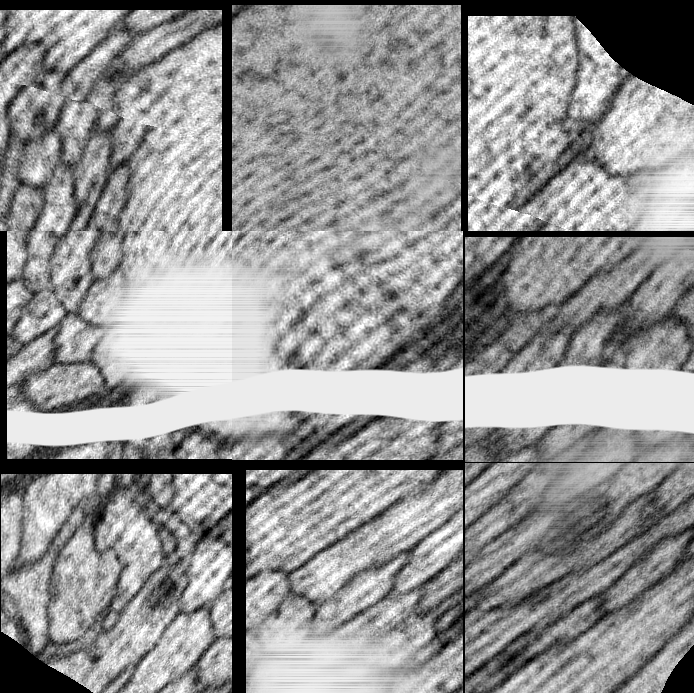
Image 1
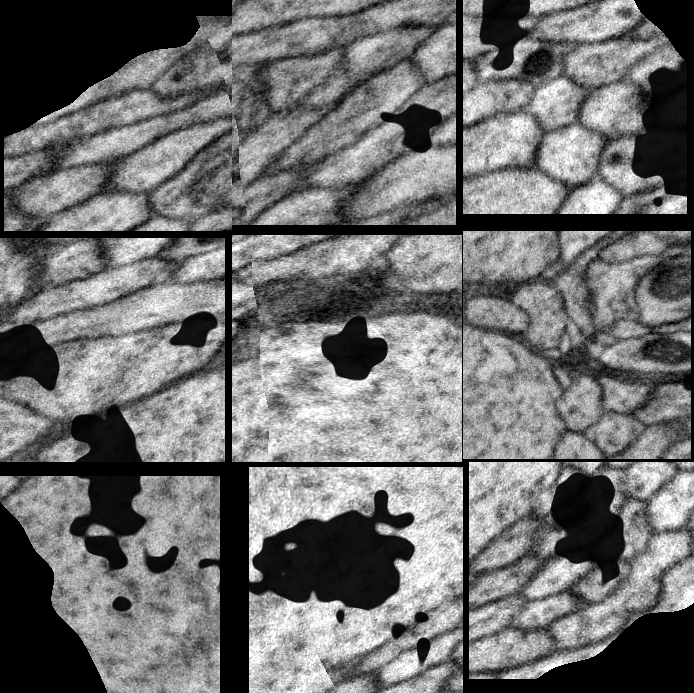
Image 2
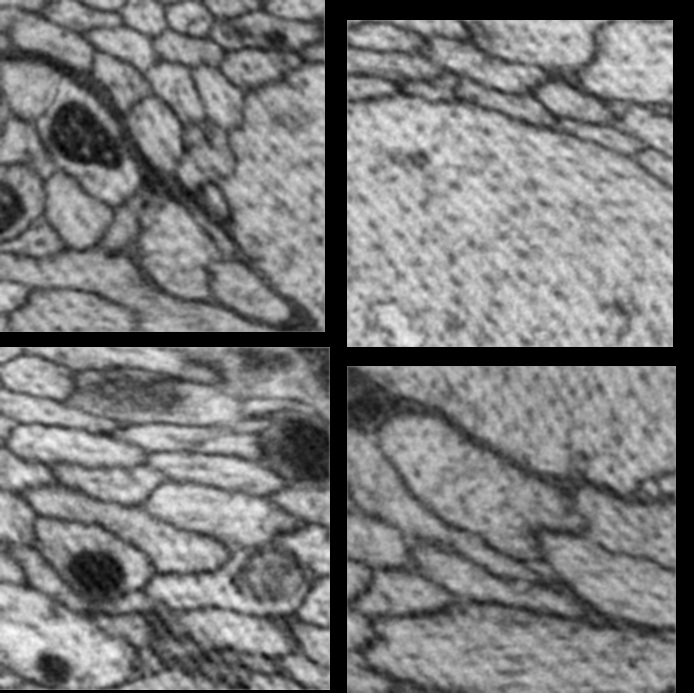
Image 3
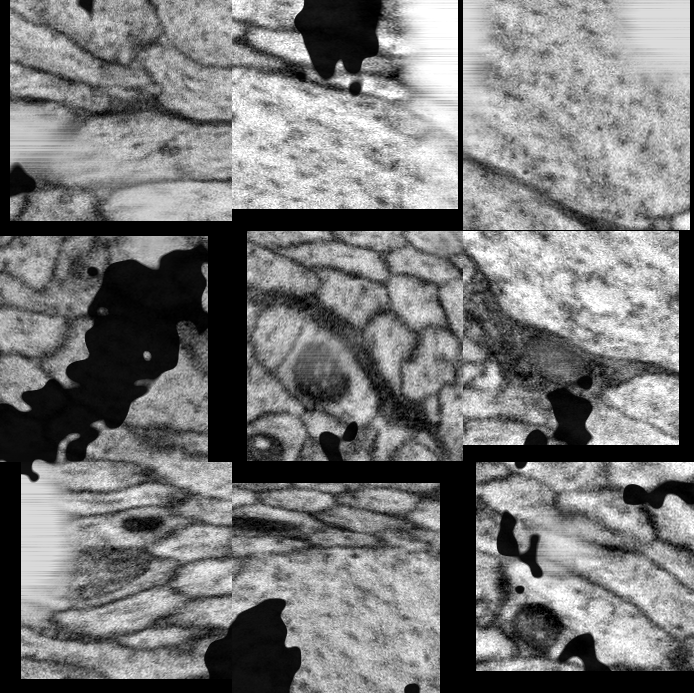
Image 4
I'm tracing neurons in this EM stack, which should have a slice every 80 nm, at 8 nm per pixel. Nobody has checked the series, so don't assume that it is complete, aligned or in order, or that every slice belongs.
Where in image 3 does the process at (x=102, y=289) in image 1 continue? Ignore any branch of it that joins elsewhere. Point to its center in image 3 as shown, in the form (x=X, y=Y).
(x=218, y=99)

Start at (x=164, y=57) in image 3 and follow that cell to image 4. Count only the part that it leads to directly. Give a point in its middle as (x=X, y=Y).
(x=405, y=260)

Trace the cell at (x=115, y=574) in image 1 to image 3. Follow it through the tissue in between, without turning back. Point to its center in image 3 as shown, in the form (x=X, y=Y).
(x=2, y=207)

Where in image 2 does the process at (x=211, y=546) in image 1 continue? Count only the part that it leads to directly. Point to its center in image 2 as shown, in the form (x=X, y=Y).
(x=581, y=209)

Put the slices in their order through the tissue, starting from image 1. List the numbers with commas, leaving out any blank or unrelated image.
1, 2, 4, 3

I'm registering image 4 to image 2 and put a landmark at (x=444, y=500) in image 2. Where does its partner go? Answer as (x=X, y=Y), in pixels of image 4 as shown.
(x=372, y=620)

